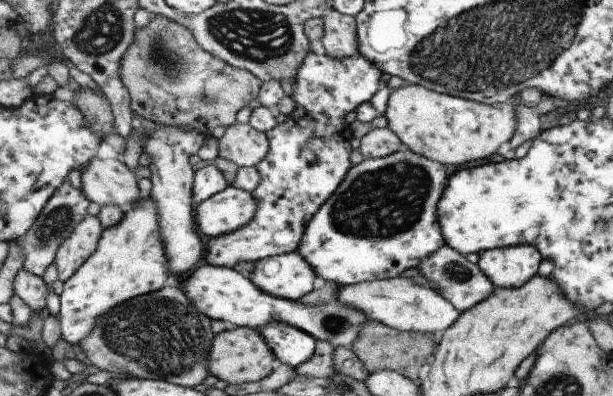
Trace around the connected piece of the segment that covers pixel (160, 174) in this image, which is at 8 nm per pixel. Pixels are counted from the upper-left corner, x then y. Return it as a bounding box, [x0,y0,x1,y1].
[145,126,207,284]

